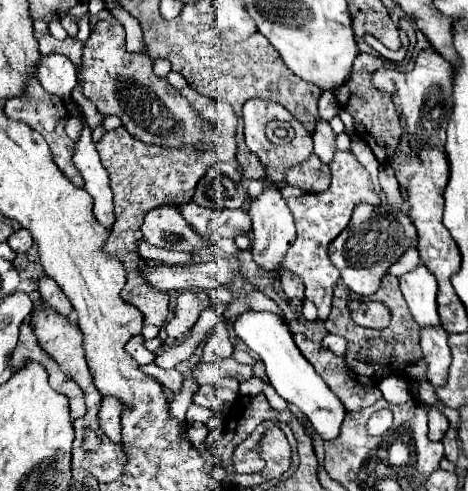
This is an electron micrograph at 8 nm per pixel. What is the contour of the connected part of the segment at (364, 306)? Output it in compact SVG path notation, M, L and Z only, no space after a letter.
M350 301L348 303L352 311L352 319L360 327L370 329L384 329L390 323L390 311L382 303L362 303L362 301Z

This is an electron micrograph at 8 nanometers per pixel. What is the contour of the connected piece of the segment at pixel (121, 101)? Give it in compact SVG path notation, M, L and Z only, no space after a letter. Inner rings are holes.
M100 11L90 19L90 37L84 41L82 63L78 67L78 79L82 83L82 93L88 97L100 113L116 115L122 119L128 133L144 143L160 145L166 149L208 149L220 143L218 131L200 113L194 113L192 105L174 89L166 77L156 77L152 73L152 59L142 53L128 53L124 43L124 27L108 13Z

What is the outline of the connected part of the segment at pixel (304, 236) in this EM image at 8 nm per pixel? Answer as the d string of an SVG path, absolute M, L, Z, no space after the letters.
M336 149L334 159L330 163L330 171L332 171L332 183L324 193L300 195L300 197L286 199L288 209L292 211L294 223L296 223L296 241L292 243L292 247L288 249L288 253L284 255L284 259L278 267L278 271L290 271L302 279L302 283L306 287L306 299L310 299L318 307L318 317L322 321L326 321L326 317L330 315L332 291L340 277L339 271L336 271L336 267L328 259L328 243L334 241L348 227L354 207L358 203L380 205L378 193L368 189L370 175L358 163L352 149L348 149L348 151Z

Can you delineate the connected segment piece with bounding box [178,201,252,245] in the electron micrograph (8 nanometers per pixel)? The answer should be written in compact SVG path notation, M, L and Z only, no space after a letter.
M184 203L178 207L182 217L192 225L200 237L204 237L210 245L216 245L222 237L238 237L244 231L250 231L252 223L244 209L204 209L196 203Z

